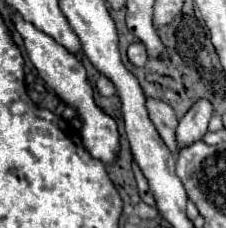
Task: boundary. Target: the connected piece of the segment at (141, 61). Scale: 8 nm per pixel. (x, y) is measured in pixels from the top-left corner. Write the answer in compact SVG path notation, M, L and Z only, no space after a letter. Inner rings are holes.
M134 42L128 46L128 60L134 64L134 66L144 66L146 60L148 60L148 52L144 48L144 44L140 42Z

